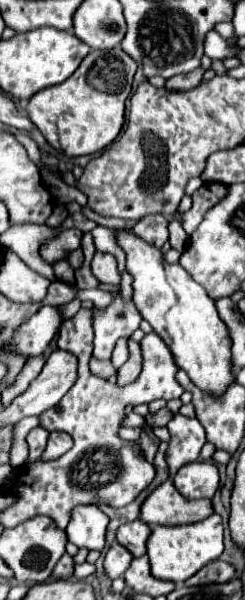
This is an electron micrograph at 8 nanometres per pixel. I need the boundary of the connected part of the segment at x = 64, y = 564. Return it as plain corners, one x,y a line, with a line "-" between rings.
63,554
51,576
53,578
71,578
73,576
73,558
69,554

